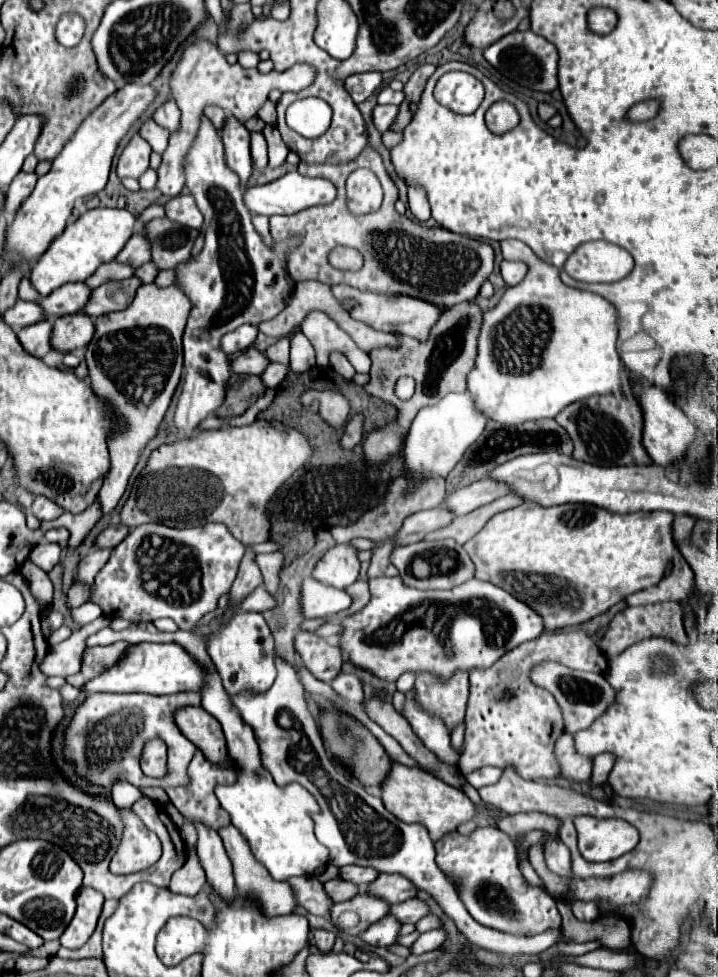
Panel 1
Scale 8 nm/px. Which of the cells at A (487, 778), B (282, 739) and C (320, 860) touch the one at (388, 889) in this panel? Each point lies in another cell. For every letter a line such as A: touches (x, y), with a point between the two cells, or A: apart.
A: apart
B: touches (403, 875)
C: apart

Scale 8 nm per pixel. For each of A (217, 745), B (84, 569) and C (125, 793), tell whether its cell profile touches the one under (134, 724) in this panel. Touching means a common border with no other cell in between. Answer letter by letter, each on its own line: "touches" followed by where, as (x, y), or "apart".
A: touches (177, 726)
B: apart
C: touches (122, 779)

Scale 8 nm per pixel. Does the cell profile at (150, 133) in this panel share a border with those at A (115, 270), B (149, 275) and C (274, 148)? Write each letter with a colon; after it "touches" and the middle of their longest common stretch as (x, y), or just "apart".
A: apart
B: apart
C: apart

